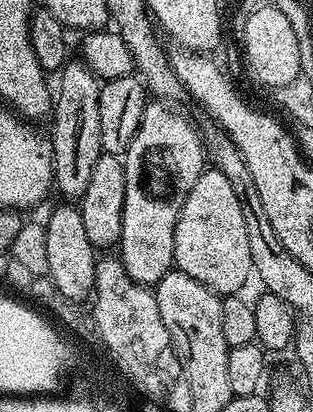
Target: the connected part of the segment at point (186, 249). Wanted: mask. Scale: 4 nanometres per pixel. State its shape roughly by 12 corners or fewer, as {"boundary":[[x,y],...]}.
{"boundary":[[203,169],[174,264],[219,296],[254,274],[228,176]]}

